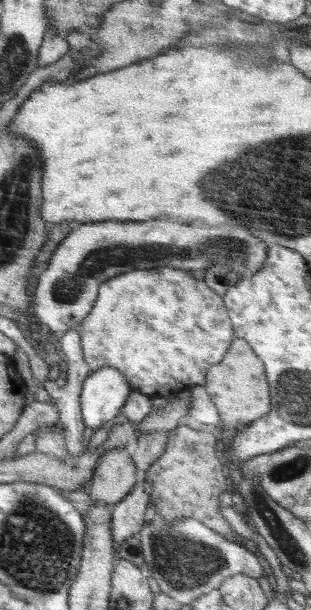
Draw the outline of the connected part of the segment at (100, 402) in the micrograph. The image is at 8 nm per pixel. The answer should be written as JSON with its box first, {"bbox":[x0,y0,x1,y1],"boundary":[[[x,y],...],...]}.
{"bbox":[80,368,132,429],"boundary":[[[117,368],[94,371],[84,381],[80,405],[85,427],[98,429],[121,413],[132,387]]]}

